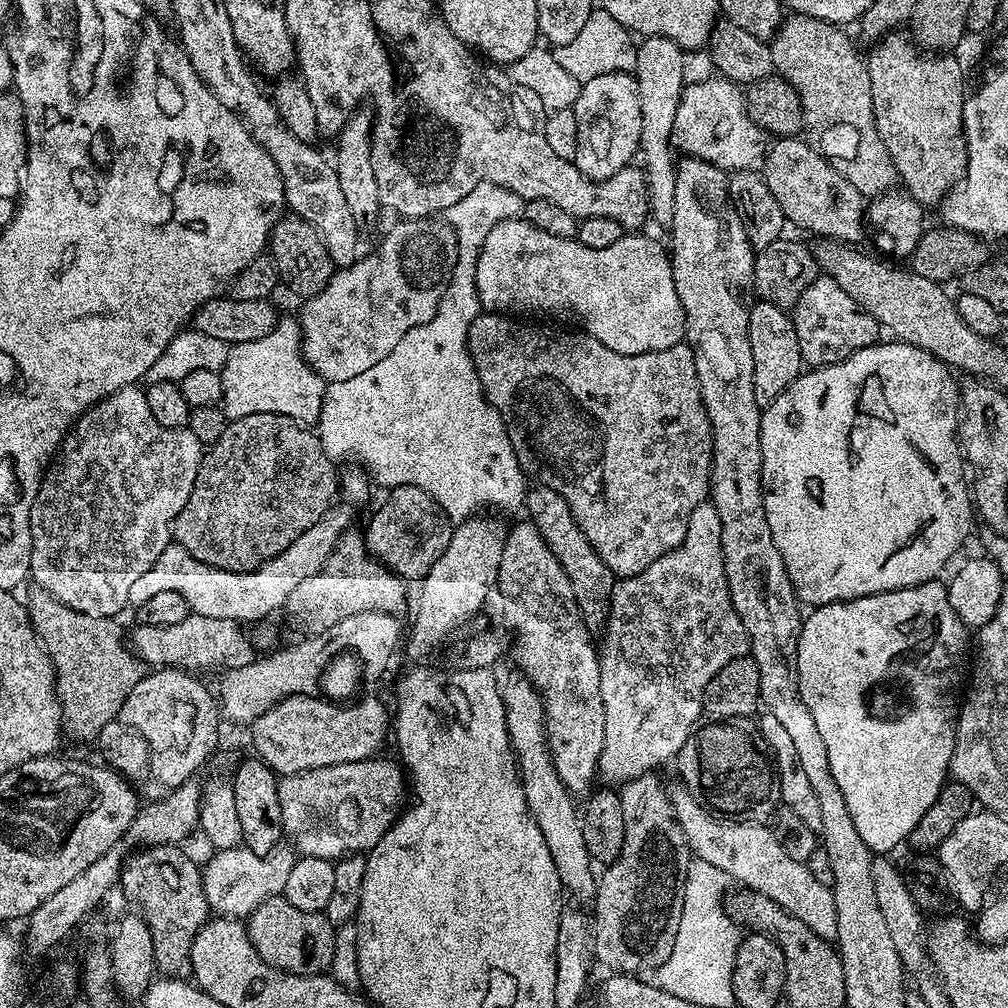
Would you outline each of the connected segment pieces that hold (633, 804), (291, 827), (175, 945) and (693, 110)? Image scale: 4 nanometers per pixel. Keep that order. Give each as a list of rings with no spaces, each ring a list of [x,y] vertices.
[[[645,774],[628,780],[619,789],[620,801],[622,802],[622,814],[624,815],[624,841],[622,842],[622,850],[618,854],[618,858],[611,861],[607,865],[608,868],[598,876],[596,885],[596,894],[594,897],[594,905],[596,904],[596,920],[594,916],[594,960],[606,967],[612,968],[616,974],[648,974],[651,970],[659,970],[662,962],[666,962],[666,958],[670,958],[670,950],[674,950],[674,938],[678,934],[678,922],[682,922],[682,906],[684,905],[684,883],[686,882],[686,870],[690,859],[690,849],[688,839],[682,830],[682,826],[678,822],[678,818],[674,814],[674,806],[669,789],[664,789],[664,784],[658,777],[652,776],[656,774]]]
[[[373,758],[353,764],[318,766],[314,770],[302,770],[293,776],[279,777],[278,806],[282,808],[283,835],[292,839],[291,847],[300,856],[313,856],[333,862],[345,856],[371,852],[386,834],[386,830],[390,830],[405,803],[406,780],[405,777],[404,780],[400,777],[401,769],[393,764],[388,760]]]
[[[175,844],[141,847],[127,857],[119,880],[125,898],[140,907],[138,914],[150,928],[156,972],[168,978],[180,978],[189,971],[192,940],[210,919],[201,865],[196,865],[182,849]]]
[[[715,79],[685,87],[678,114],[674,114],[672,147],[679,151],[681,148],[685,157],[705,160],[725,170],[755,169],[770,147],[770,136],[751,120],[741,85],[733,80]]]

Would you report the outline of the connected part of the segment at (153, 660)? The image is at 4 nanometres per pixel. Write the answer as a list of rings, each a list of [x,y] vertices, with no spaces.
[[[190,614],[182,618],[182,622],[173,624],[137,623],[136,629],[130,632],[130,647],[147,665],[156,668],[241,668],[252,663],[254,645],[249,633],[243,632],[241,625],[235,620],[226,618],[210,618]]]

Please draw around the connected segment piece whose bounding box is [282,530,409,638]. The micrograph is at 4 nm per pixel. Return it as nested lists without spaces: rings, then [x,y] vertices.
[[[349,530],[336,543],[336,549],[326,566],[322,566],[314,578],[306,578],[306,582],[301,582],[290,593],[290,598],[286,598],[282,617],[297,632],[297,637],[321,636],[330,630],[330,626],[342,622],[344,616],[363,612],[400,614],[408,604],[408,588],[409,585],[401,576],[368,555],[360,532]]]

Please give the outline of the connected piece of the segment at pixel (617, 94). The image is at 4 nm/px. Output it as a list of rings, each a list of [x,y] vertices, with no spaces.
[[[633,73],[603,74],[581,83],[580,93],[571,109],[578,118],[578,150],[574,163],[586,179],[605,180],[618,174],[618,170],[629,167],[637,159],[642,138],[642,102],[638,94],[638,82]]]

